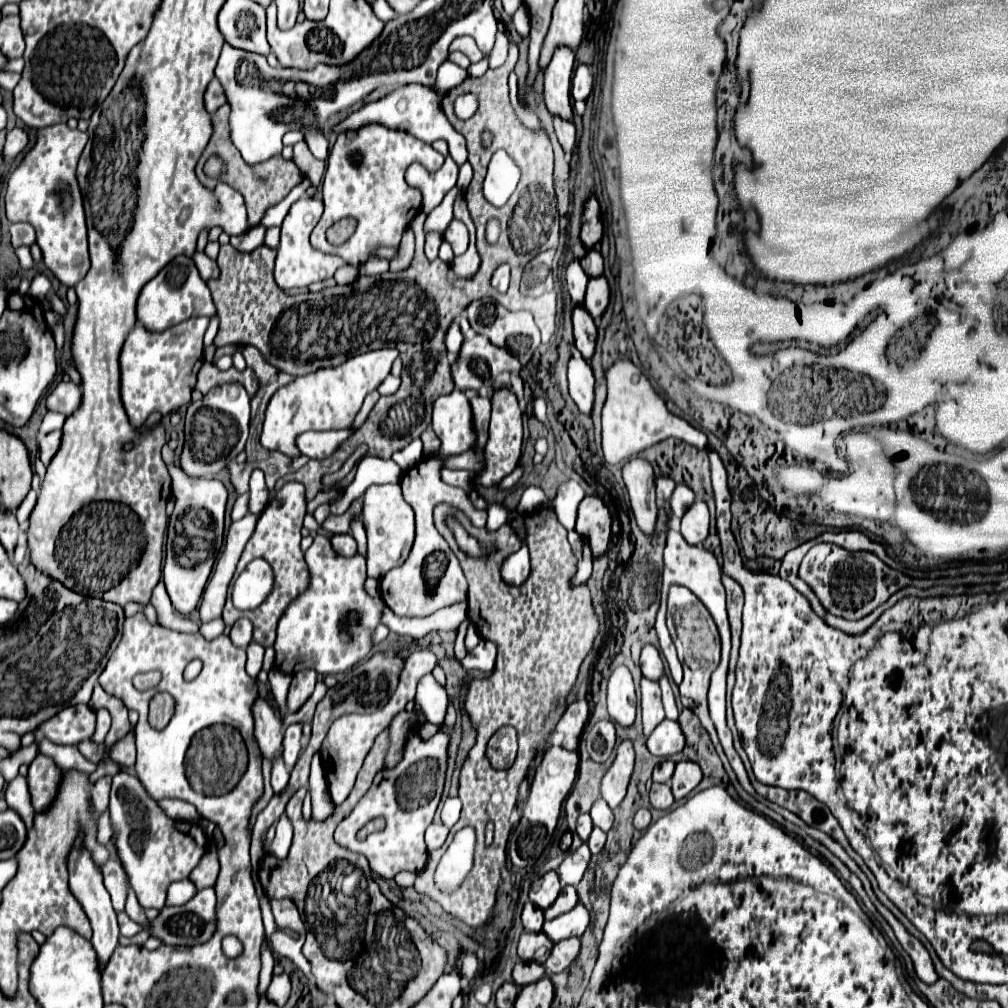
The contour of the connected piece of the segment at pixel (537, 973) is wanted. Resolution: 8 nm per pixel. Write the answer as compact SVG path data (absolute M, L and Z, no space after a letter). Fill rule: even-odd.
M518 960L516 966L514 966L514 972L512 972L512 978L514 978L518 988L524 988L526 984L532 984L532 982L544 978L544 976L546 976L544 964L536 964L534 960L530 960L530 962Z

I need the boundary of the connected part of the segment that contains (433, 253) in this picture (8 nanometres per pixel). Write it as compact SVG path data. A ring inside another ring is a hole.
M426 234L426 256L430 260L438 258L438 248L440 248L442 236L440 234Z

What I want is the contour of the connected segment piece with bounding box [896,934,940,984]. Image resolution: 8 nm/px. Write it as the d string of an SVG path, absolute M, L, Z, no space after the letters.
M896 934L896 938L898 938L898 942L902 944L902 948L910 954L918 978L920 978L922 982L926 982L926 984L936 982L940 976L936 974L934 964L932 964L932 958L930 958L928 950L924 948L924 944L922 944L918 938L914 938L912 934Z

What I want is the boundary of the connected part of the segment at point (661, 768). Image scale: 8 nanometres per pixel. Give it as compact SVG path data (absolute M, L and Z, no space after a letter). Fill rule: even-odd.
M664 760L654 768L654 782L668 782L672 778L674 772L674 762L672 760Z

